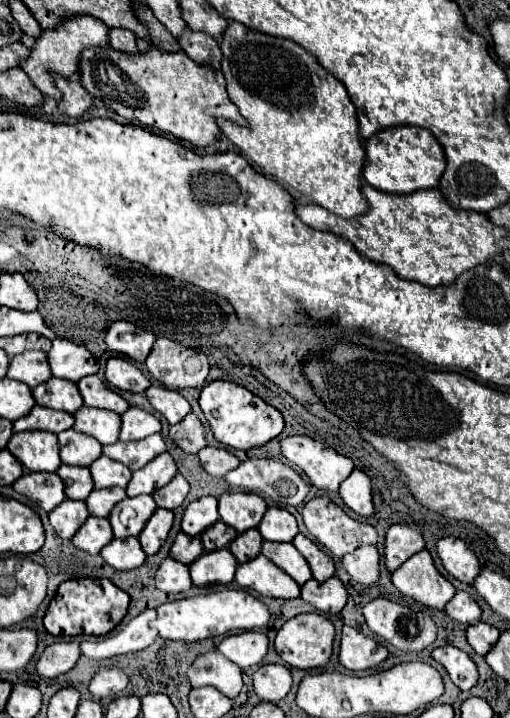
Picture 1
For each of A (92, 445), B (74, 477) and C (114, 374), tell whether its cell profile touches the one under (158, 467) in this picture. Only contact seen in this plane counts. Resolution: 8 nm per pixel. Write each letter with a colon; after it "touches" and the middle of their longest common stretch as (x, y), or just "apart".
A: apart
B: apart
C: apart

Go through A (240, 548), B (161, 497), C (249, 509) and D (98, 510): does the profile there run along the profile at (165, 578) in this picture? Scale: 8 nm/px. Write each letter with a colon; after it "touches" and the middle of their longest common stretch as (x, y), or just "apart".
A: apart
B: apart
C: apart
D: apart

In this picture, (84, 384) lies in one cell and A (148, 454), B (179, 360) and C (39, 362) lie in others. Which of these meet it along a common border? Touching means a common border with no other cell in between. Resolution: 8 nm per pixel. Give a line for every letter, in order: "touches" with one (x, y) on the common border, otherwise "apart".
A: apart
B: apart
C: apart

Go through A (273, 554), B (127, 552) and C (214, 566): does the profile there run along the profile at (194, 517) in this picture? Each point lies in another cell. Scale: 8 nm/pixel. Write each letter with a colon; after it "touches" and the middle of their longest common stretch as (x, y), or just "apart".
A: apart
B: apart
C: apart

